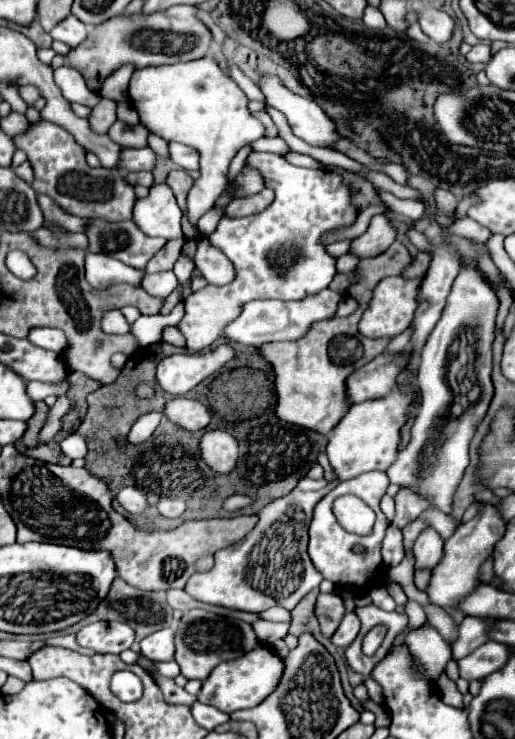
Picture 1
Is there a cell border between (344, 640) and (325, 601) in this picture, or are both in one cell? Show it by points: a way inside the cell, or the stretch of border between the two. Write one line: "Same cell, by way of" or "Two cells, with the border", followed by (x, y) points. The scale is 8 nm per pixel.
Two cells, with the border (331, 639), (331, 637), (336, 633), (338, 626), (340, 626), (340, 622), (345, 618), (345, 615), (347, 613)

